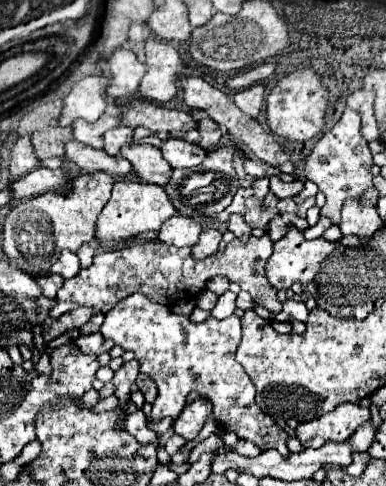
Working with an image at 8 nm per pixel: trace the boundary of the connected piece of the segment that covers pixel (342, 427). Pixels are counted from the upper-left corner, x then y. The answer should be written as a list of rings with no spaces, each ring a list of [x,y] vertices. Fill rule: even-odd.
[[[342,403],[328,415],[310,419],[296,427],[296,437],[304,447],[322,447],[328,439],[330,441],[346,441],[358,425],[370,419],[370,411],[362,405]]]

